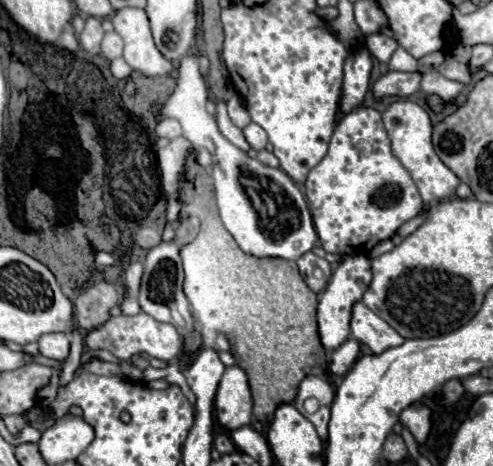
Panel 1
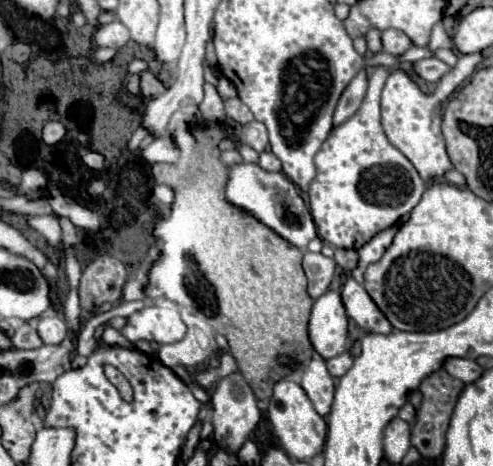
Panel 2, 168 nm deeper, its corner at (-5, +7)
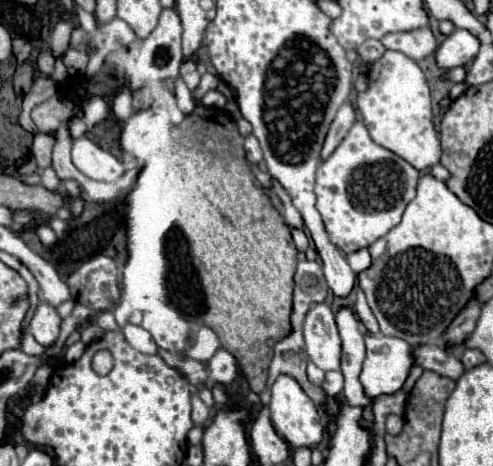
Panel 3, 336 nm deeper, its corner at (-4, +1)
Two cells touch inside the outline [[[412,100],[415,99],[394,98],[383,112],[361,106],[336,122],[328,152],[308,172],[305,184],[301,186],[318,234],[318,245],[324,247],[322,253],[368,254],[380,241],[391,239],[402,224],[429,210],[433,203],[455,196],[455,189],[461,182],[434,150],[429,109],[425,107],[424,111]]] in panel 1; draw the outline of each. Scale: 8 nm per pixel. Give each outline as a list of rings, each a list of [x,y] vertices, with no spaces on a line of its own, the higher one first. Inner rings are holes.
[[[394,98],[393,103],[381,112],[382,121],[388,139],[391,143],[392,154],[395,155],[416,184],[423,199],[423,211],[439,200],[446,200],[455,196],[455,189],[461,183],[456,174],[446,167],[432,144],[433,124],[430,122],[429,109],[422,109],[414,98]]]
[[[373,107],[355,108],[336,122],[328,152],[308,172],[305,184],[301,187],[318,234],[318,245],[324,247],[322,253],[336,253],[340,256],[368,254],[376,244],[391,239],[402,224],[407,224],[407,221],[423,211],[420,192],[406,168],[392,154],[381,112]]]

